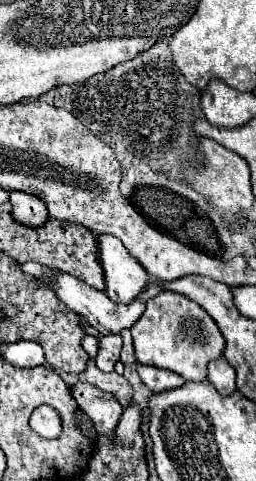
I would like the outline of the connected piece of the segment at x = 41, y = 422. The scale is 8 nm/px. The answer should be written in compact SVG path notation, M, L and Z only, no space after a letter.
M39 406L31 416L31 426L45 438L57 438L62 432L59 412L51 406Z

